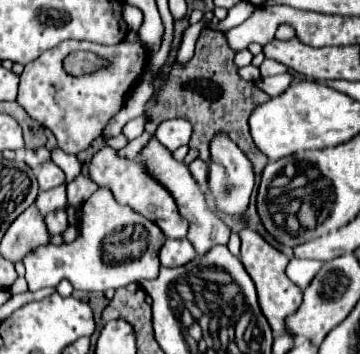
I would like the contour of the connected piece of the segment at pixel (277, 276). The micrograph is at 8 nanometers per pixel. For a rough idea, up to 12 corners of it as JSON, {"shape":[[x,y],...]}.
{"shape":[[243,227],[241,263],[251,275],[273,335],[297,311],[301,289],[289,259]]}

